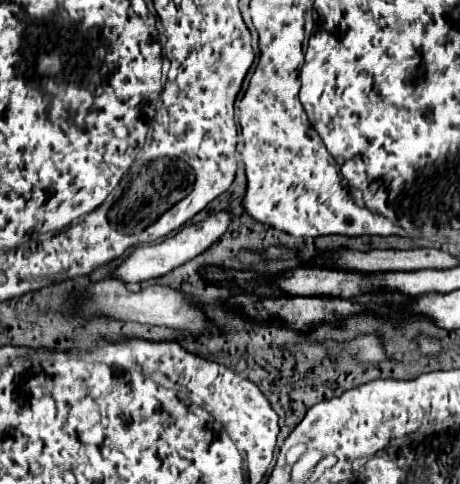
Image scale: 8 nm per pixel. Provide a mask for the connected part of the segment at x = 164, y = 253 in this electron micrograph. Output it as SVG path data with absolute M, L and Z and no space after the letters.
M222 209L222 211L216 211L216 213L210 213L204 221L200 223L194 223L194 225L186 225L182 227L174 237L168 237L164 239L162 243L158 245L148 245L148 247L138 247L118 269L116 269L116 277L126 281L126 283L140 283L140 281L146 281L146 279L154 279L154 277L160 277L160 275L166 275L168 271L176 269L178 265L184 265L186 261L198 257L200 253L204 253L210 245L214 245L216 241L222 239L222 235L228 231L230 223L234 219L234 213L232 209Z

